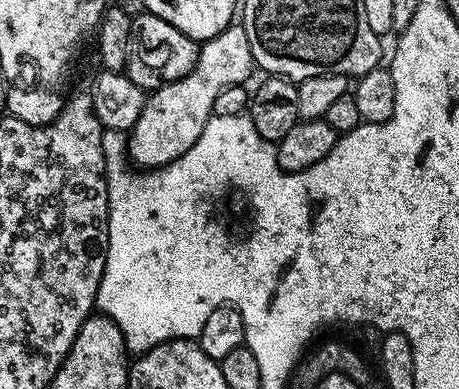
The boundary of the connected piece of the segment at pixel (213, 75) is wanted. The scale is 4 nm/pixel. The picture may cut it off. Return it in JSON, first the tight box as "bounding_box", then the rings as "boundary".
{"bounding_box":[127,22,255,169],"boundary":[[[240,22],[230,23],[227,29],[223,29],[215,37],[204,40],[200,44],[197,53],[197,64],[179,81],[164,83],[146,98],[143,113],[139,113],[139,121],[135,121],[131,134],[127,139],[127,155],[134,164],[141,169],[160,169],[166,167],[171,161],[183,157],[195,141],[199,141],[199,133],[207,125],[207,121],[213,115],[215,97],[225,87],[235,87],[246,82],[245,78],[255,71],[255,64],[251,57],[251,45],[247,45],[247,33]]]}

